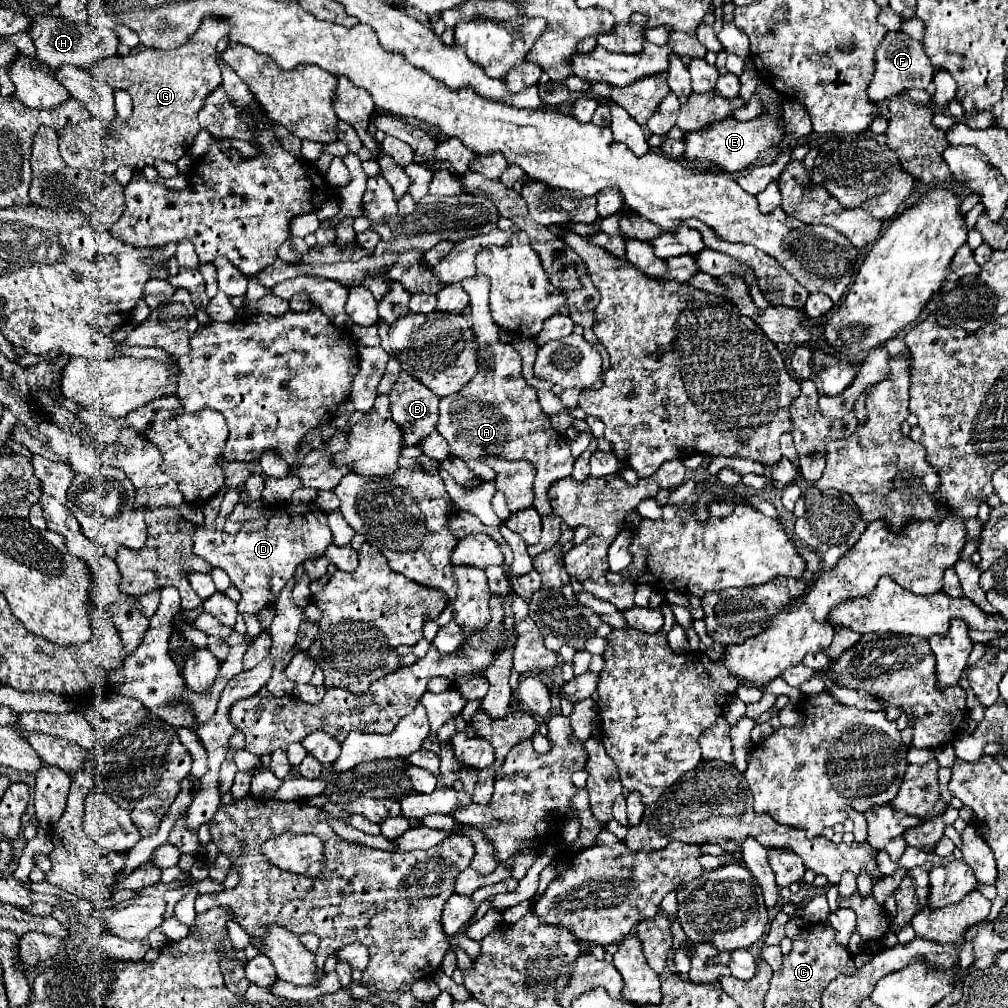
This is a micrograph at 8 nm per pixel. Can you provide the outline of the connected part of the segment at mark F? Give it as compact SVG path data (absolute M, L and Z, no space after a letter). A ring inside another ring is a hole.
M890 31L876 51L876 73L870 83L870 91L868 91L870 101L874 101L874 103L886 101L886 99L896 97L908 89L926 89L934 77L934 71L936 69L920 41L910 39L902 31L898 31L898 33Z

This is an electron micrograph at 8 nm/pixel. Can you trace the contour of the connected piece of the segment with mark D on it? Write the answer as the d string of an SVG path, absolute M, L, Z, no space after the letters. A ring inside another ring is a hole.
M284 503L284 505L272 505L266 507L262 517L250 523L242 525L242 531L236 535L230 533L218 533L216 529L204 529L198 527L194 529L194 553L202 559L206 559L212 567L220 567L228 573L232 585L238 587L238 591L242 593L242 599L238 603L238 611L240 613L258 613L264 607L270 607L276 603L282 587L286 585L286 581L294 575L296 567L300 563L304 563L308 557L314 555L322 555L326 551L326 547L332 543L332 533L326 527L326 513L322 511L312 511L310 503Z

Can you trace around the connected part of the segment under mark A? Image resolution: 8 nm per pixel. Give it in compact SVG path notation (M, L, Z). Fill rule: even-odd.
M490 343L482 359L492 359L490 369L480 369L474 379L462 387L462 391L440 399L440 419L436 429L448 441L450 455L465 461L468 470L483 482L492 481L495 477L494 471L485 463L488 456L508 461L530 461L536 469L532 487L534 509L546 517L552 513L548 487L558 477L568 477L573 470L574 457L570 445L566 443L566 437L552 429L550 417L540 409L536 389L524 381L520 355L512 345Z

